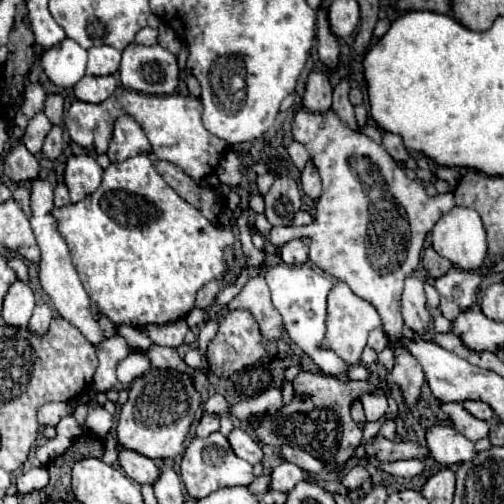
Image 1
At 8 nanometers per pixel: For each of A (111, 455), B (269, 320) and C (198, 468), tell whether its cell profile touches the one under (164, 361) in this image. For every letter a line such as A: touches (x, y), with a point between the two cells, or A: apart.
A: apart
B: apart
C: apart

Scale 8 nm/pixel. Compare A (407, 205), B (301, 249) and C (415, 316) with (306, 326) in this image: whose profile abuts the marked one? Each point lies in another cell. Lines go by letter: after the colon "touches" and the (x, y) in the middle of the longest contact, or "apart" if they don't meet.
A: touches (323, 271)
B: touches (294, 265)
C: apart

